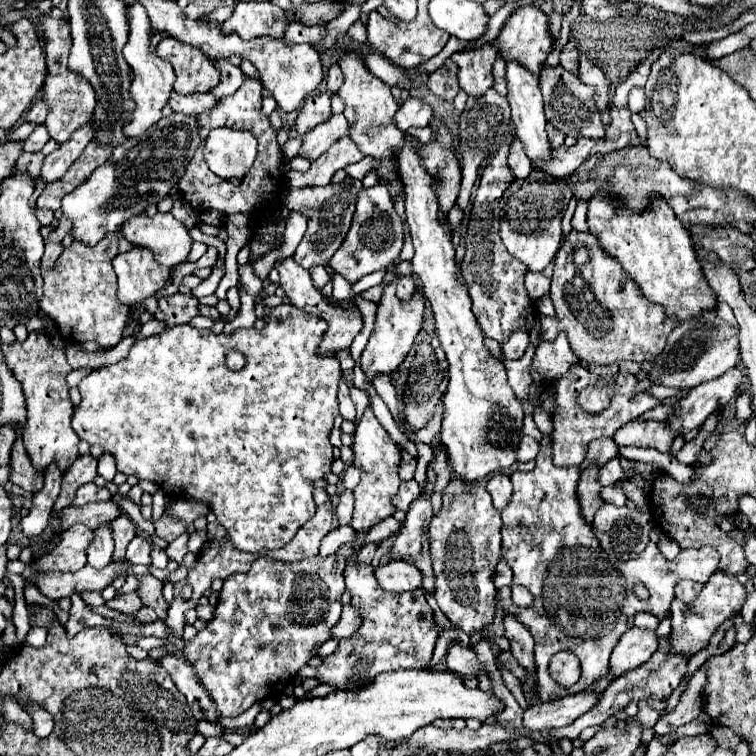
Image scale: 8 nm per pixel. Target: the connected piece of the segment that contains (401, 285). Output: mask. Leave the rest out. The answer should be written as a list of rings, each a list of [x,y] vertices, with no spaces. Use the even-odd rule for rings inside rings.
[[[400,277],[396,293],[398,293],[400,299],[410,299],[412,293],[414,293],[414,281],[410,277]]]

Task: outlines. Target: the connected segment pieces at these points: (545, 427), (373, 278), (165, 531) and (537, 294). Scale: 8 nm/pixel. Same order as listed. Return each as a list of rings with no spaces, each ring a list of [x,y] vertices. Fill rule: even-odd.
[[[534,407],[534,423],[542,433],[552,433],[552,415],[548,415],[542,407]]]
[[[380,270],[362,277],[358,282],[352,285],[352,290],[357,295],[361,295],[361,293],[367,289],[379,285],[383,281],[385,273],[386,270]]]
[[[162,515],[154,523],[154,527],[156,527],[156,535],[162,537],[166,543],[172,543],[176,537],[180,537],[186,531],[186,525],[182,521],[176,521],[176,519],[166,517],[166,515]]]
[[[528,271],[526,275],[526,291],[530,299],[540,299],[548,293],[550,289],[550,279],[542,271]]]

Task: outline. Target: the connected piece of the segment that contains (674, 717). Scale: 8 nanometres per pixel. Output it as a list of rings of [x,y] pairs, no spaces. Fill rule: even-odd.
[[[700,665],[688,683],[688,689],[682,693],[680,703],[674,707],[674,711],[656,721],[654,729],[658,735],[674,733],[678,727],[686,725],[686,723],[690,723],[690,719],[698,717],[698,713],[702,709],[702,687],[706,683],[706,671],[708,671],[708,665]]]

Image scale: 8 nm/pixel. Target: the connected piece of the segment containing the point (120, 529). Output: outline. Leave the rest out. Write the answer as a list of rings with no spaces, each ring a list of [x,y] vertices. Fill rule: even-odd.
[[[120,515],[118,519],[114,519],[114,523],[110,523],[112,527],[112,537],[114,537],[114,543],[116,543],[116,549],[114,549],[114,561],[122,561],[126,559],[126,545],[130,543],[130,539],[136,535],[136,527],[134,523],[130,521],[128,515]]]

